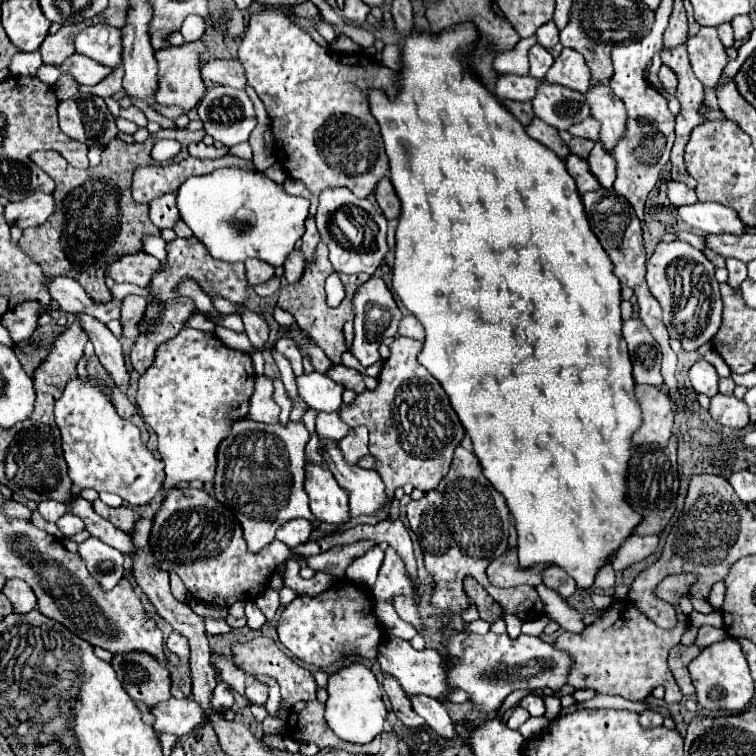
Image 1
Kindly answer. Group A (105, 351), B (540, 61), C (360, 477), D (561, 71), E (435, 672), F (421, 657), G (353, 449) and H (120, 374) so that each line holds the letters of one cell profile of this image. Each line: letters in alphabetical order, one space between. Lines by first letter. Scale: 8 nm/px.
A H
B
C
D
E F
G

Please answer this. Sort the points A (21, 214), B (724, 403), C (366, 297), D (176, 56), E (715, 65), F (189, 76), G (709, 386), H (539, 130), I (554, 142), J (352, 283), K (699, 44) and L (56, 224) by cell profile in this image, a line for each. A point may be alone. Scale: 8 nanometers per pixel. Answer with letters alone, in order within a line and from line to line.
A
B
C
D F
E K
G
H I
J
L

